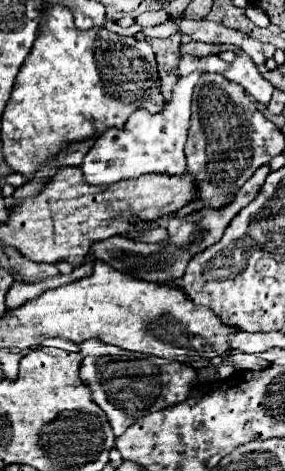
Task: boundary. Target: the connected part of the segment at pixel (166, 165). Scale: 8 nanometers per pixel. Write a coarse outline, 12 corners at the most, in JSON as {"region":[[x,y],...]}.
{"region":[[200,72],[152,114],[138,108],[84,156],[88,184],[186,174]]}

